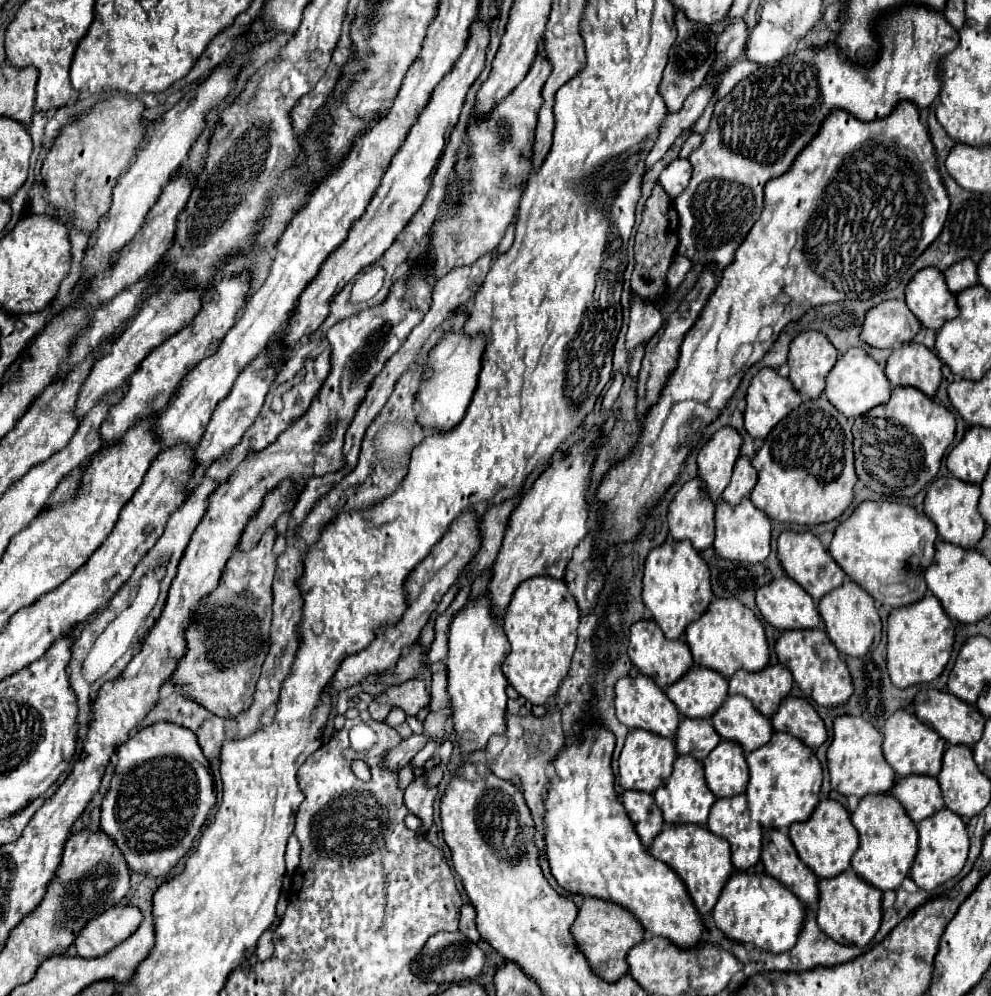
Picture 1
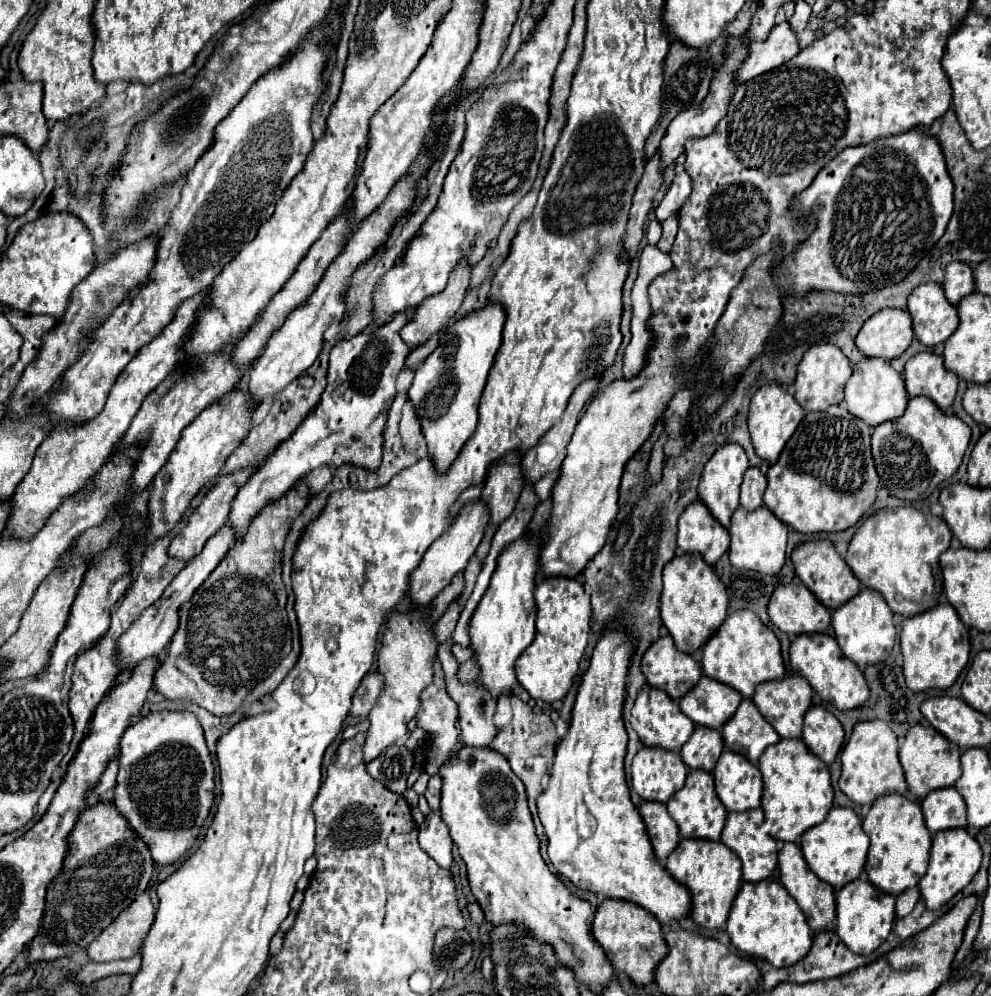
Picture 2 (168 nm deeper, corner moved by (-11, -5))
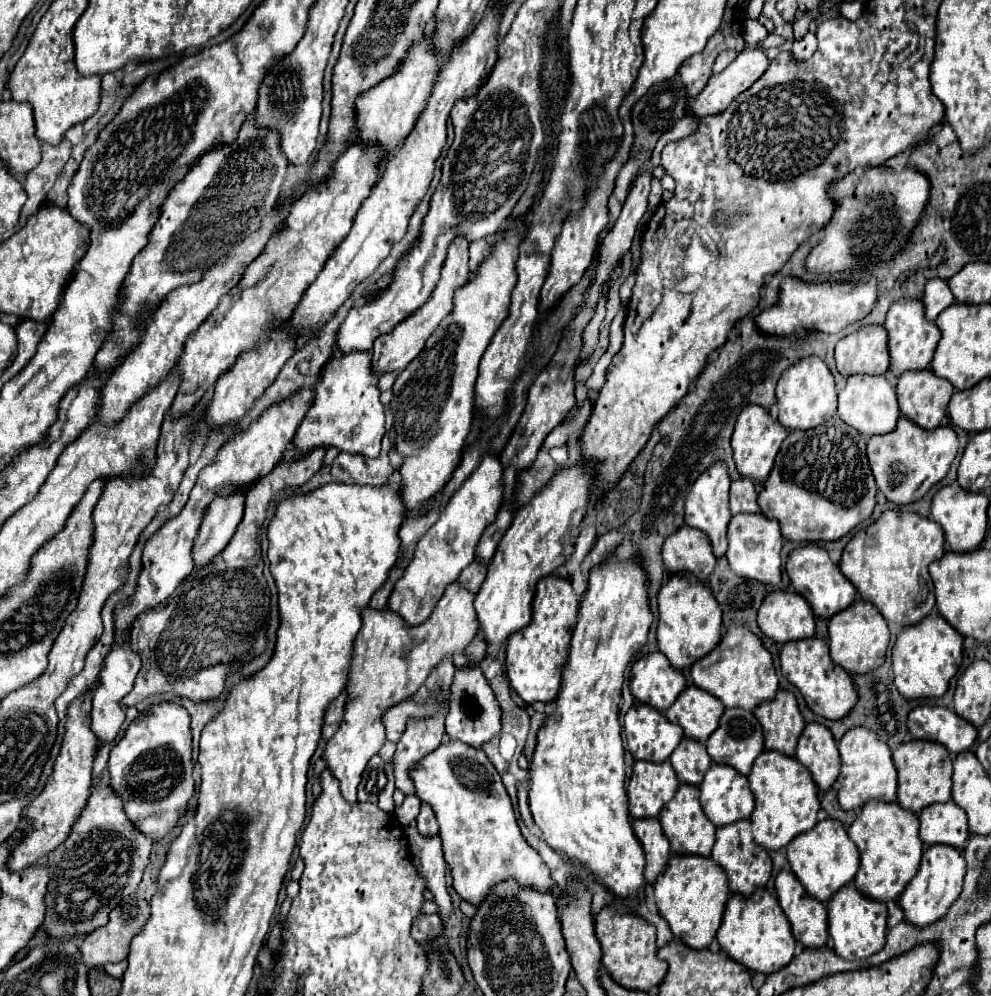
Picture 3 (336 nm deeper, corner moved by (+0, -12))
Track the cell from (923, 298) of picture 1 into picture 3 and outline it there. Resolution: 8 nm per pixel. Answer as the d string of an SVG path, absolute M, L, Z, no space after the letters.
M899 300L895 302L885 318L885 328L887 328L887 344L889 344L889 354L891 354L891 366L889 370L895 376L901 376L907 370L925 370L929 368L933 360L935 346L941 338L941 332L933 322L925 320L923 314L923 304L919 300Z

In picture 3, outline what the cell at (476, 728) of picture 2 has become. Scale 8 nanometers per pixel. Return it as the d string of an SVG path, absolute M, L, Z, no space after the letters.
M479 666L473 668L461 668L455 671L455 680L451 684L453 690L453 702L451 710L445 718L445 728L451 740L461 740L473 748L479 748L489 738L497 736L501 730L501 710L495 700L495 694L485 680Z

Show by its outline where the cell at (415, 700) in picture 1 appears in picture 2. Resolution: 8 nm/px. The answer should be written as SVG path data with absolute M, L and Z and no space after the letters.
M438 658L435 659L434 680L420 695L420 709L416 713L417 726L432 737L432 751L426 763L426 773L428 775L436 775L440 771L440 767L444 763L448 763L448 759L452 757L456 743L458 743L458 729L456 729L456 719L458 719L458 705L454 703L454 699L448 695L446 691L446 683L444 683L444 671Z

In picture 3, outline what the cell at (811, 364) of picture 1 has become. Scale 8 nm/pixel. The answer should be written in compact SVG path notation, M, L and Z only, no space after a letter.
M803 358L801 362L785 370L785 374L777 382L777 408L777 420L787 430L811 430L813 426L821 426L821 422L827 422L837 414L835 380L821 358Z

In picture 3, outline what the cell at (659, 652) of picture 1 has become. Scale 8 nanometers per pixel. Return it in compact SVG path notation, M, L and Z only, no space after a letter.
M653 652L633 664L629 688L639 702L665 712L685 688L685 676L671 668L665 654Z

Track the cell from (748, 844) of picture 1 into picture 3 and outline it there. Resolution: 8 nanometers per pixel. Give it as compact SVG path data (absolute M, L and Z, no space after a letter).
M741 820L741 822L733 822L733 824L717 828L717 842L713 846L713 860L725 870L725 874L729 878L731 892L741 894L745 898L749 894L753 894L753 890L765 886L771 876L771 870L773 870L773 862L771 862L769 854L753 842L749 820Z

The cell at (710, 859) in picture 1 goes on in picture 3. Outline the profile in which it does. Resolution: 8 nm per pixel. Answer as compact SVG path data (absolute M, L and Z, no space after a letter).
M671 856L653 888L659 914L669 922L673 936L695 950L707 948L719 930L725 902L729 900L729 880L725 878L725 870L705 856Z

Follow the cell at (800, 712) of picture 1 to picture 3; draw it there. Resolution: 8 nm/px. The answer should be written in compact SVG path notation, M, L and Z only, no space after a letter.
M807 724L795 758L811 772L819 792L831 790L839 774L839 752L833 734L823 724Z

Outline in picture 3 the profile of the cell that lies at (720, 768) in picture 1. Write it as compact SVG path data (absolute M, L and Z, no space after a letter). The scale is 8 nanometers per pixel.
M713 764L699 784L699 790L703 812L715 826L745 820L753 812L755 802L747 776L737 774L733 766Z

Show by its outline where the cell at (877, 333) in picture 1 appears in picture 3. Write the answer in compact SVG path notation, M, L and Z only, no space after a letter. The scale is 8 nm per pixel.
M863 326L845 336L835 346L835 362L841 376L885 374L889 368L889 348L885 326Z

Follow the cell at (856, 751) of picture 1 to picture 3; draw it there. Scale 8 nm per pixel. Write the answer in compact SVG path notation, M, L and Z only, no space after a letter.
M857 728L845 732L839 742L841 774L837 778L837 798L843 810L859 810L869 800L895 802L897 800L897 770L893 764L891 748L877 738L871 730Z

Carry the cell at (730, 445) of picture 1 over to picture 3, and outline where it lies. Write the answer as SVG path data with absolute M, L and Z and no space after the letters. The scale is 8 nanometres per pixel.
M713 464L709 466L699 478L697 482L691 486L687 498L685 498L685 524L697 530L703 530L713 546L713 552L717 558L725 556L727 550L727 524L731 518L729 512L729 474L727 468L723 464Z

